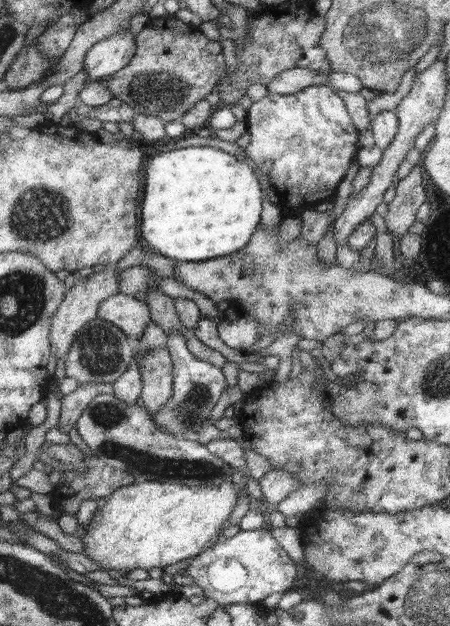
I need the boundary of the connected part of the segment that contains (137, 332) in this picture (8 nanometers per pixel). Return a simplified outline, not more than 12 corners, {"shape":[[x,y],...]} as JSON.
{"shape":[[121,293],[103,300],[98,317],[139,339],[151,322],[146,301]]}

